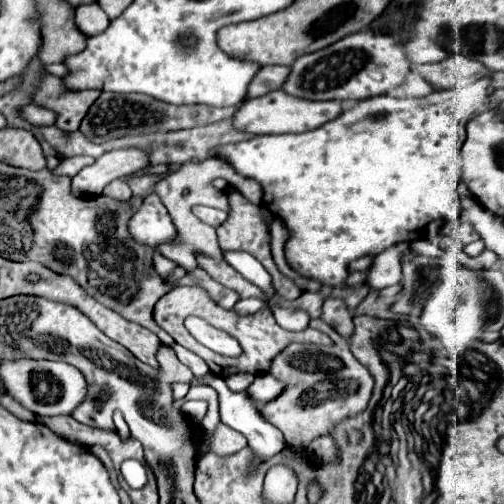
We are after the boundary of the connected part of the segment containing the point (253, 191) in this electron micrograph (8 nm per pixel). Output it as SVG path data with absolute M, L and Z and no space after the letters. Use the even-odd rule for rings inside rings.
M241 176L241 194L251 202L251 204L261 204L261 192L259 192L259 184L255 184L255 180L247 180Z

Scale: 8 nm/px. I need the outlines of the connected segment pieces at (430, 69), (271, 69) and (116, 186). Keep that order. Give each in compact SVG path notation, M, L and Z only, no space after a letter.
M453 54L437 64L421 68L421 76L437 90L459 88L459 86L471 84L487 74L489 74L489 70L483 68L483 64L471 60L463 54Z
M263 66L259 68L259 72L255 74L255 78L251 80L249 88L247 88L247 98L255 98L255 96L263 96L271 90L279 90L283 86L283 80L287 78L289 66Z
M121 178L119 180L113 180L111 184L107 184L107 188L105 188L103 194L109 196L109 198L115 198L115 200L131 200L131 188Z

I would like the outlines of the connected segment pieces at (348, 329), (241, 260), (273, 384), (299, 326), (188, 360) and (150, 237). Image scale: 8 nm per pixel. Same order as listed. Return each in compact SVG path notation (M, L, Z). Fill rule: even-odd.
M327 298L323 304L323 314L321 318L333 326L335 330L339 330L341 336L345 336L349 340L351 332L353 332L353 314L347 310L345 302L335 300L335 298Z
M223 252L225 260L229 266L233 266L239 274L243 274L249 282L257 284L261 290L265 290L267 296L273 296L273 288L271 288L271 276L267 274L267 270L263 268L263 264L247 254L247 252Z
M259 374L255 376L255 382L245 390L249 398L257 404L265 404L267 400L273 400L283 390L283 382L275 380L271 374Z
M271 306L275 320L285 328L285 330L293 330L293 332L301 332L309 326L309 314L303 310L293 310L293 308L279 308L279 306Z
M177 343L173 344L172 348L178 359L192 371L194 376L202 376L209 372L207 364L190 350Z
M153 194L147 196L143 200L143 206L129 218L127 230L137 244L151 246L153 252L159 252L161 244L177 240L177 230L167 210Z

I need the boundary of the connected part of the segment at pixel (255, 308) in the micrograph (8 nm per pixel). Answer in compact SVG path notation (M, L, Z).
M247 298L247 300L239 300L235 306L233 306L233 310L237 312L237 314L241 315L250 315L258 312L265 306L261 300L257 300L257 298Z

